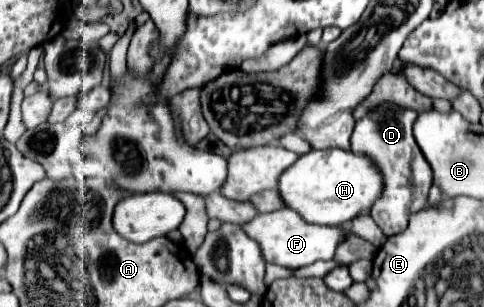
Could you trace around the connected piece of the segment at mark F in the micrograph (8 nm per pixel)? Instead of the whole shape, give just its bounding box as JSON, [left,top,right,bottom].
[244,209,344,269]

